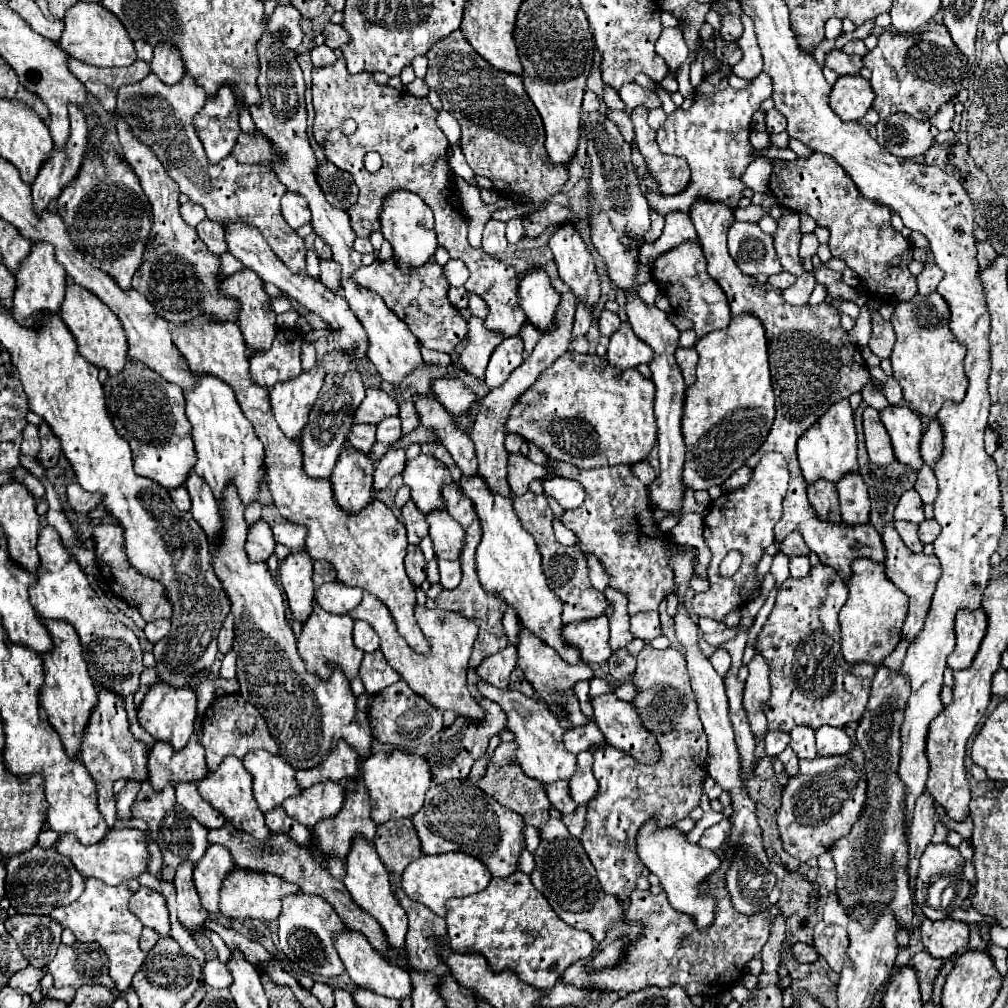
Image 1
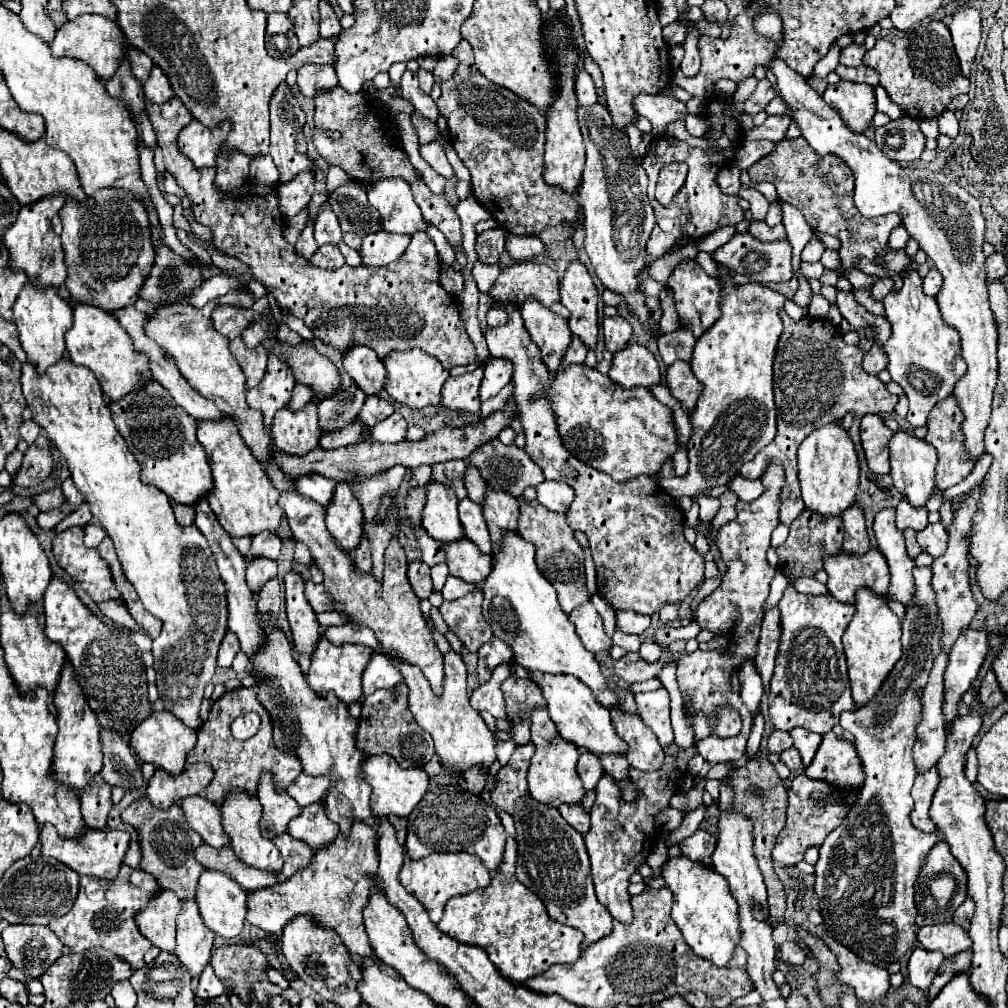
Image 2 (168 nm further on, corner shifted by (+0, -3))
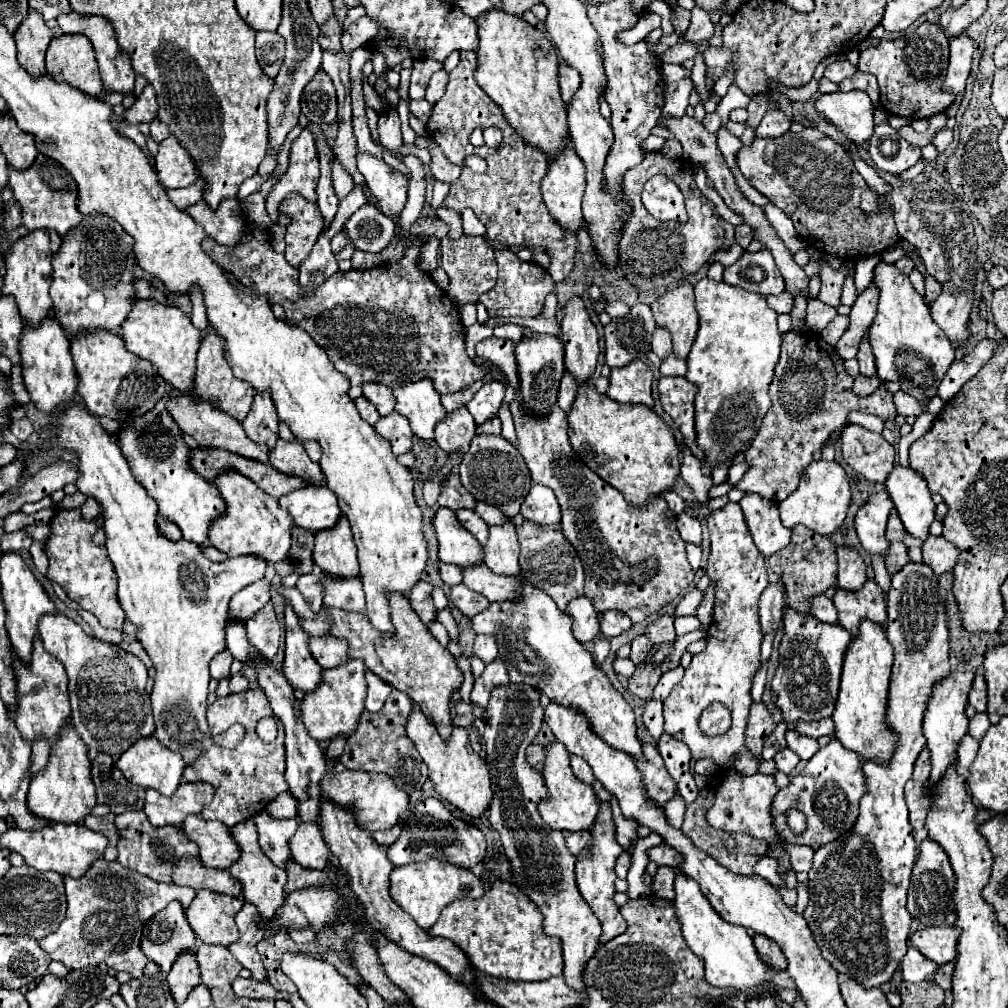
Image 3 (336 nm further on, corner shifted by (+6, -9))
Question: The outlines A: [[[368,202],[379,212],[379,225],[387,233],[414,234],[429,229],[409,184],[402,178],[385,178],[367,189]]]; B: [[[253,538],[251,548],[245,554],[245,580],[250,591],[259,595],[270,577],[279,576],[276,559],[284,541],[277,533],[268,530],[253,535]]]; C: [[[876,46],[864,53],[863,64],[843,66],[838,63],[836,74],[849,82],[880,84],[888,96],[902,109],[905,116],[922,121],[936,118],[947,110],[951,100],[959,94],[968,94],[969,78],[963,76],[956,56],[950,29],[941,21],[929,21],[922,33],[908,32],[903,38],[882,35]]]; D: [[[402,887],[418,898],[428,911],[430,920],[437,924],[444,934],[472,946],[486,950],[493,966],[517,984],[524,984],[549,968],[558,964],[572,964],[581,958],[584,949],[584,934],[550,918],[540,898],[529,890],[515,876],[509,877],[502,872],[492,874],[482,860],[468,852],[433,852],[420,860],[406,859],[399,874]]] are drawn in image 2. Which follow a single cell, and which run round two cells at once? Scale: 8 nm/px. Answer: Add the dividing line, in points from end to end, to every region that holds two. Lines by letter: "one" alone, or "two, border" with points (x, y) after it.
A: one
B: two, border (245, 557), (261, 555), (270, 557), (275, 561)
C: two, border (863, 64), (868, 65), (876, 72), (879, 83)
D: two, border (492, 874), (489, 883), (484, 887), (465, 894), (455, 895), (445, 905), (437, 925)

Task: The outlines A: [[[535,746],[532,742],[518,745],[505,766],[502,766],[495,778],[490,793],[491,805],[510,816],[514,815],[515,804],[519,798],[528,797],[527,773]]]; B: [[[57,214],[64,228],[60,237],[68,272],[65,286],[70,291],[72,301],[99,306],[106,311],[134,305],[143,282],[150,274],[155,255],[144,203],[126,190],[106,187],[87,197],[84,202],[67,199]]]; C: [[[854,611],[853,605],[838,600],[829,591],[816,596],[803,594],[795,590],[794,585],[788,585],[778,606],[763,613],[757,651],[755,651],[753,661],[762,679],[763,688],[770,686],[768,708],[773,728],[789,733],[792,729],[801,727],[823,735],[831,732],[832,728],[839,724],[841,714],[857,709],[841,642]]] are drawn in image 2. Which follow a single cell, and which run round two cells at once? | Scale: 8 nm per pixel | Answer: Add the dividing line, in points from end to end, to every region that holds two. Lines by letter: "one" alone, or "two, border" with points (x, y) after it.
A: one
B: one
C: two, border (777, 606), (780, 635), (774, 658), (774, 671), (769, 681), (770, 685)

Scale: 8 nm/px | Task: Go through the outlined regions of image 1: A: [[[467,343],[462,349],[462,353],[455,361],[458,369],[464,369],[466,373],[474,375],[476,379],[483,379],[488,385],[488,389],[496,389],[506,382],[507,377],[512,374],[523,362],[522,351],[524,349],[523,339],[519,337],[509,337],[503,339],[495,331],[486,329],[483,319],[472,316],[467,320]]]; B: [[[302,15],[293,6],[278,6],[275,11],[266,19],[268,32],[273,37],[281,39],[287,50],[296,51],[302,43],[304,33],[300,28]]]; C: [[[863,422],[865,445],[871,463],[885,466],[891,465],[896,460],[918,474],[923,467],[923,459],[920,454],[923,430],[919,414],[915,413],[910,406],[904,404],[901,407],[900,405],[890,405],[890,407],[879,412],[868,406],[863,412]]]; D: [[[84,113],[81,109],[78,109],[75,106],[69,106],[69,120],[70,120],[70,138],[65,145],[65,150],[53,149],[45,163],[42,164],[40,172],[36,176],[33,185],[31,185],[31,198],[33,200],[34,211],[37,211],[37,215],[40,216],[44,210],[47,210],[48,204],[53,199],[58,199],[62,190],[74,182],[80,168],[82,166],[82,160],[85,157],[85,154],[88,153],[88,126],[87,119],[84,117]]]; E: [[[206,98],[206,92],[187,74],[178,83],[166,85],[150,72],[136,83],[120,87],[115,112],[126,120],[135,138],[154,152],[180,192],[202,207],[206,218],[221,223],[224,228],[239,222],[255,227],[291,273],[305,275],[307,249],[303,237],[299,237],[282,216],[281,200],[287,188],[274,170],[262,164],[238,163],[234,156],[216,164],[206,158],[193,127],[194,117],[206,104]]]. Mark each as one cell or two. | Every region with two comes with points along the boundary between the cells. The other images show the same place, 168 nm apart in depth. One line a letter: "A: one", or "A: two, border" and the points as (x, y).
A: two, border (503, 339), (493, 349), (485, 367), (483, 379)
B: one
C: two, border (879, 411), (879, 419), (887, 432), (895, 459)
D: one
E: one

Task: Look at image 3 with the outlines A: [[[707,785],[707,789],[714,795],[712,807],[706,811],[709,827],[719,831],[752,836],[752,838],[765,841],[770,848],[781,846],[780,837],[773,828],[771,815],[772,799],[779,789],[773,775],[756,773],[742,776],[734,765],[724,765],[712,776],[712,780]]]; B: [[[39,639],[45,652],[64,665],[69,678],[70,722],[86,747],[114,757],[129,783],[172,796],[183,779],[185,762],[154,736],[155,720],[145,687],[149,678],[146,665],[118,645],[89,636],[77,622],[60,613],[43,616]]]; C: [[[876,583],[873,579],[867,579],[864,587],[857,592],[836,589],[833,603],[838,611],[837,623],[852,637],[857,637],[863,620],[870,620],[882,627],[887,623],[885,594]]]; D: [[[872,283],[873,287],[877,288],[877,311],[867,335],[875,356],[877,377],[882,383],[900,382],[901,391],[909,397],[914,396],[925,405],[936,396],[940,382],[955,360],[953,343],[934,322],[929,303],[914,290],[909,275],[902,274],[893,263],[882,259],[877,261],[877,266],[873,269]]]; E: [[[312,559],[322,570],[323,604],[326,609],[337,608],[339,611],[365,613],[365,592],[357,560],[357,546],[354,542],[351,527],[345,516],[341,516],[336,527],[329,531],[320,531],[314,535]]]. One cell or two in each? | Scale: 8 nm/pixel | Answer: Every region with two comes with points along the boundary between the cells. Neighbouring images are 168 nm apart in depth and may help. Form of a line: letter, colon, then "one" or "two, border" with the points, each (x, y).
A: one
B: two, border (153, 735), (137, 739), (116, 759)
C: one
D: one
E: two, border (323, 573), (332, 578), (358, 577)

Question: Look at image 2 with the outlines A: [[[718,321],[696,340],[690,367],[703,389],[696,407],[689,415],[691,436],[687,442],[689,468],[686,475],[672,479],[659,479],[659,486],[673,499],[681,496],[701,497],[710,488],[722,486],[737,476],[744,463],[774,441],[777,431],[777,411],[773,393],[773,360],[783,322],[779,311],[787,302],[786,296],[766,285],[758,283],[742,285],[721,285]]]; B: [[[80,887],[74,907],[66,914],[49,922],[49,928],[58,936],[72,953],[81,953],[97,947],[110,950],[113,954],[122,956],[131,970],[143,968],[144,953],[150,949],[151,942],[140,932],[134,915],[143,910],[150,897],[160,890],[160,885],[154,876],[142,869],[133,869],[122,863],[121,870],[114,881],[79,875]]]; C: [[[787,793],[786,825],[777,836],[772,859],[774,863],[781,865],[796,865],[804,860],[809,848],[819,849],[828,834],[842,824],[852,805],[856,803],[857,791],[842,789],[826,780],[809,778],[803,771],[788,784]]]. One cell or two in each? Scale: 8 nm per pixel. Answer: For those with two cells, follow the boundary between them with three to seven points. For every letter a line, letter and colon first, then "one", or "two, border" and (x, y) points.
A: one
B: one
C: one

